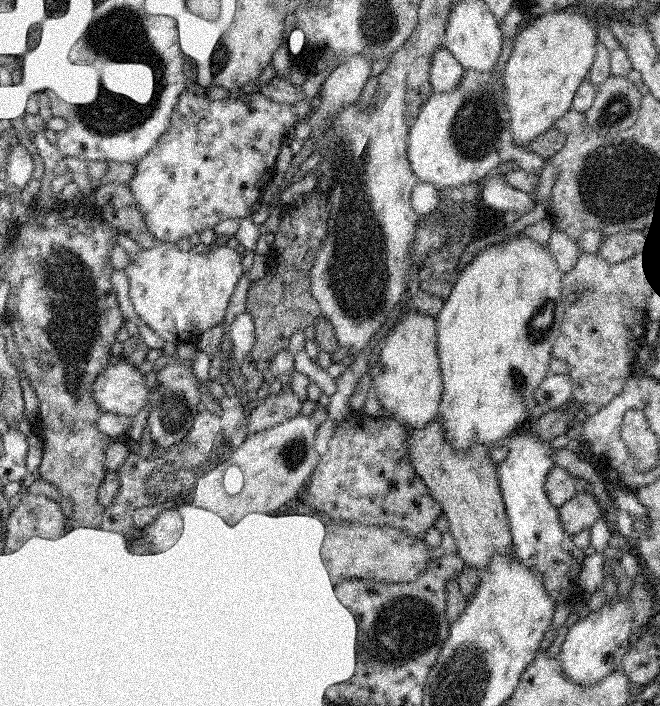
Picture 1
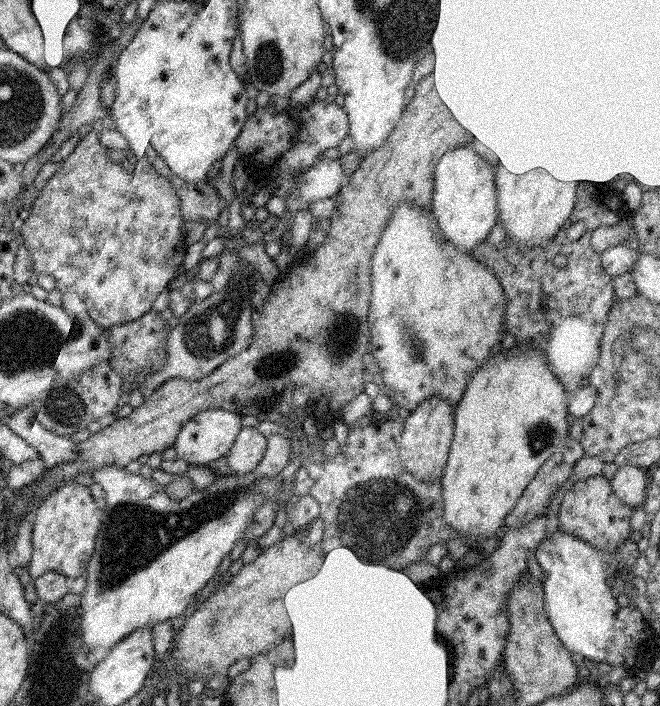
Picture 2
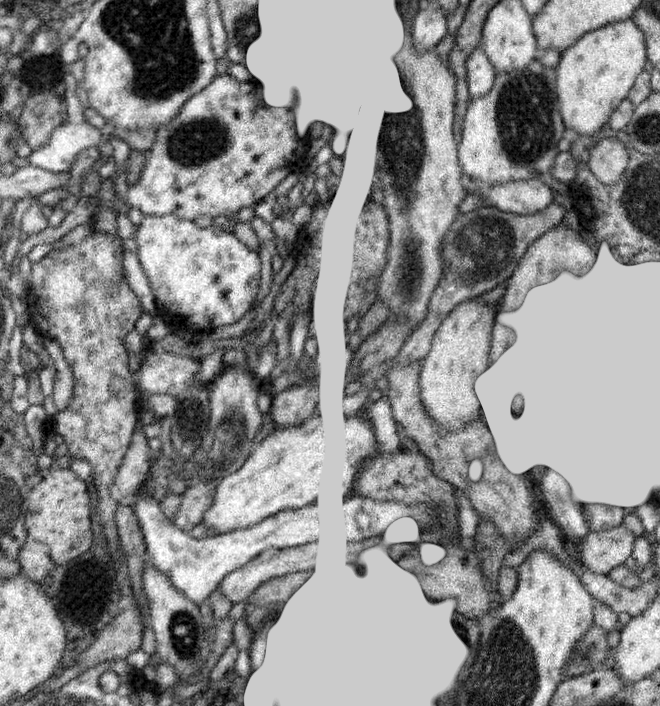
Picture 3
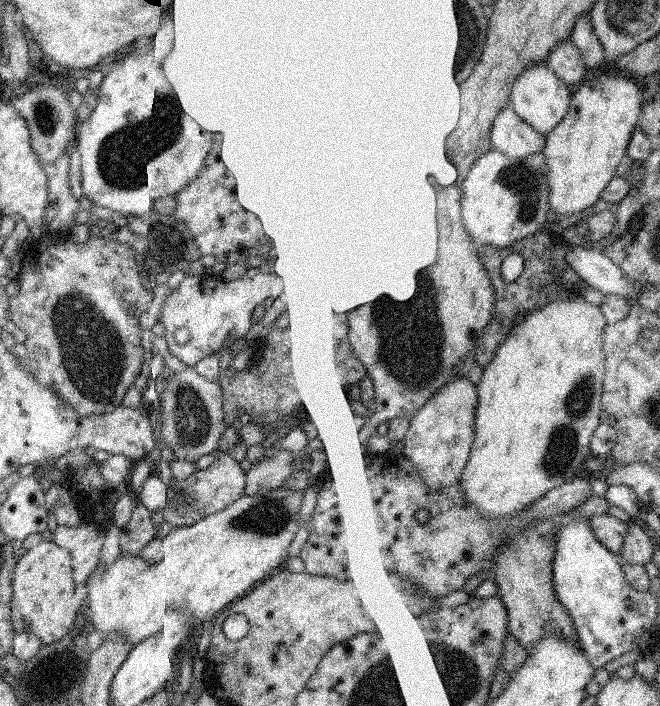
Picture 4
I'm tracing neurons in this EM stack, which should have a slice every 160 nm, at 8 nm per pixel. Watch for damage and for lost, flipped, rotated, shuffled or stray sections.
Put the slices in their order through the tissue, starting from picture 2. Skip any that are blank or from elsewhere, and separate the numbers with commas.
2, 4, 1, 3

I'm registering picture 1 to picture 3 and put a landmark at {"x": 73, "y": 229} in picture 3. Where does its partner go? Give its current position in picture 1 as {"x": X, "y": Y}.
{"x": 52, "y": 250}

